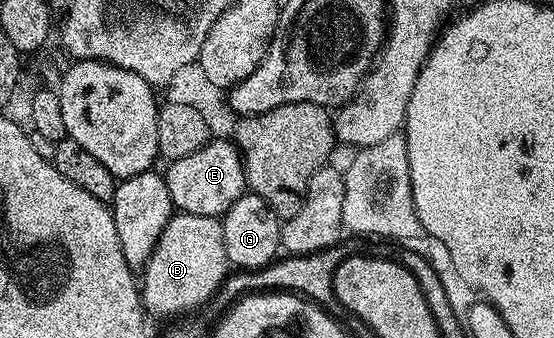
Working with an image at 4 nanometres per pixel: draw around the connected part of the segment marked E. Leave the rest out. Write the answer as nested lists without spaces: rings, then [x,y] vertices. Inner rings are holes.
[[[212,139],[194,155],[171,162],[162,176],[170,191],[173,206],[179,212],[219,218],[246,192],[244,159],[240,150],[228,139]]]

